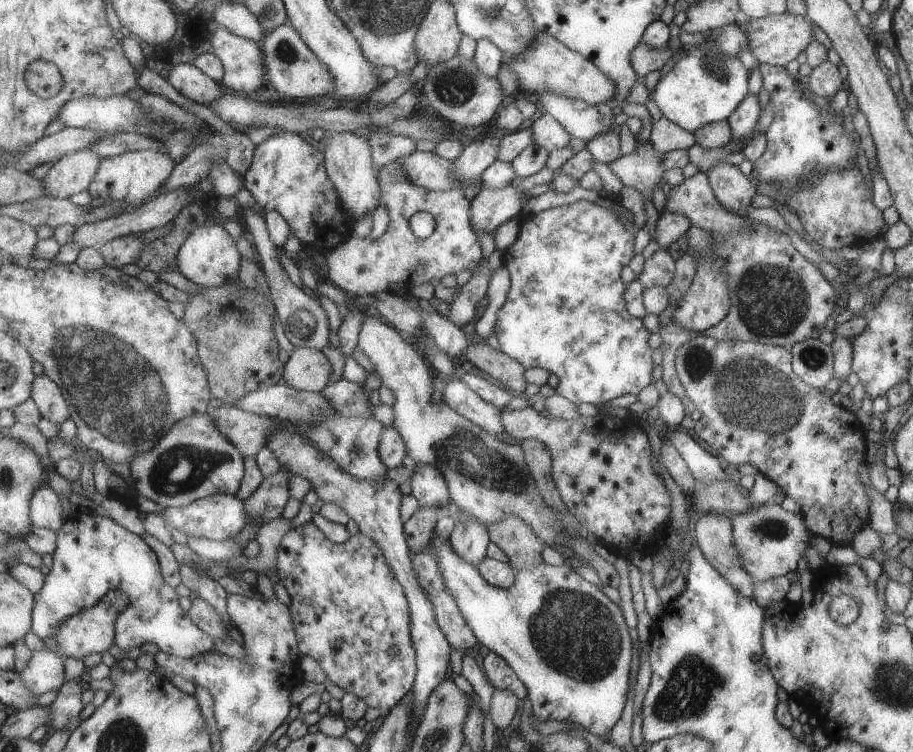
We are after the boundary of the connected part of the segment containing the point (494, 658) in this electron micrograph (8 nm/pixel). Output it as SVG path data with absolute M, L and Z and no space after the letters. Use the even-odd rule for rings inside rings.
M488 651L483 658L483 671L489 683L498 690L509 690L518 700L527 697L526 687L514 671L497 654Z

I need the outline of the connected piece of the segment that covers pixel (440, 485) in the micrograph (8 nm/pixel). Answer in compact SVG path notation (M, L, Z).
M413 465L413 474L408 479L411 494L419 506L437 506L444 509L450 503L445 478L435 466Z

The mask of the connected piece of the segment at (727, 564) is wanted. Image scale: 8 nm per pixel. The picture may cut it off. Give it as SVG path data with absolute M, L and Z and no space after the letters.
M703 513L697 520L693 534L695 544L711 566L736 592L754 599L750 577L741 569L739 556L732 546L730 520L721 514Z

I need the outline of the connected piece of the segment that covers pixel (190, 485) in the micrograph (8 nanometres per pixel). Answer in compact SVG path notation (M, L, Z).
M209 413L177 422L151 448L137 452L131 464L135 491L164 508L184 508L213 494L237 494L245 479L241 450L215 426Z

